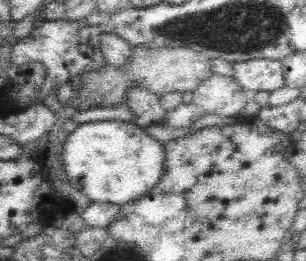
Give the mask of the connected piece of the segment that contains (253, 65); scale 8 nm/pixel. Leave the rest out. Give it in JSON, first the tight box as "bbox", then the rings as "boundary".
{"bbox":[232,59,284,94],"boundary":[[[253,59],[232,62],[232,78],[238,87],[249,94],[272,93],[284,87],[282,64],[274,60]]]}

